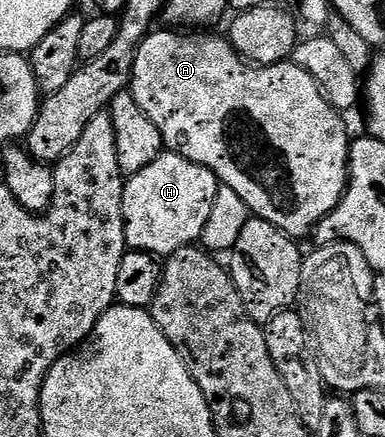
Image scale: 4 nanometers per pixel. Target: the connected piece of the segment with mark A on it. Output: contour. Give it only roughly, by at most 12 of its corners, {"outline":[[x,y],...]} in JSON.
{"outline":[[151,30],[128,89],[173,154],[295,241],[352,135],[312,73]]}

